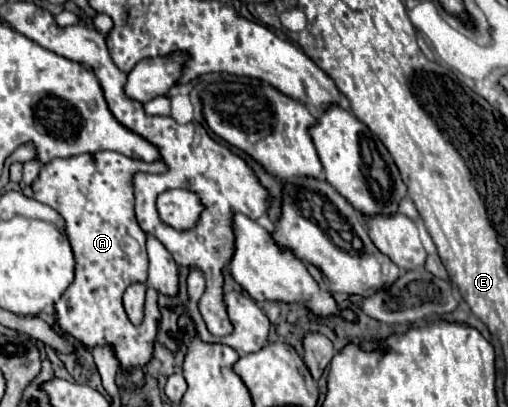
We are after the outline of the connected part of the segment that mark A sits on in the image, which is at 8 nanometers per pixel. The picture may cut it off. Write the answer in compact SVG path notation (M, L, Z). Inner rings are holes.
M97 151L89 155L79 155L71 159L53 159L47 165L41 165L41 173L37 181L33 183L33 197L49 207L53 207L67 225L67 237L73 247L73 255L77 261L75 267L75 281L71 287L63 293L63 297L53 305L53 313L57 319L57 325L61 331L81 345L93 349L95 345L111 345L115 349L115 357L119 361L121 371L129 373L135 367L145 367L153 357L153 345L157 339L159 329L159 293L151 287L147 287L145 295L145 319L141 325L133 325L127 317L127 311L123 307L123 293L133 283L145 283L147 281L147 235L139 227L135 215L133 215L133 203L131 203L131 175L137 171L149 171L149 173L165 173L167 165L163 161L145 163L137 159L129 159L115 151ZM127 241L135 241L139 245L139 251L131 251L127 247Z

